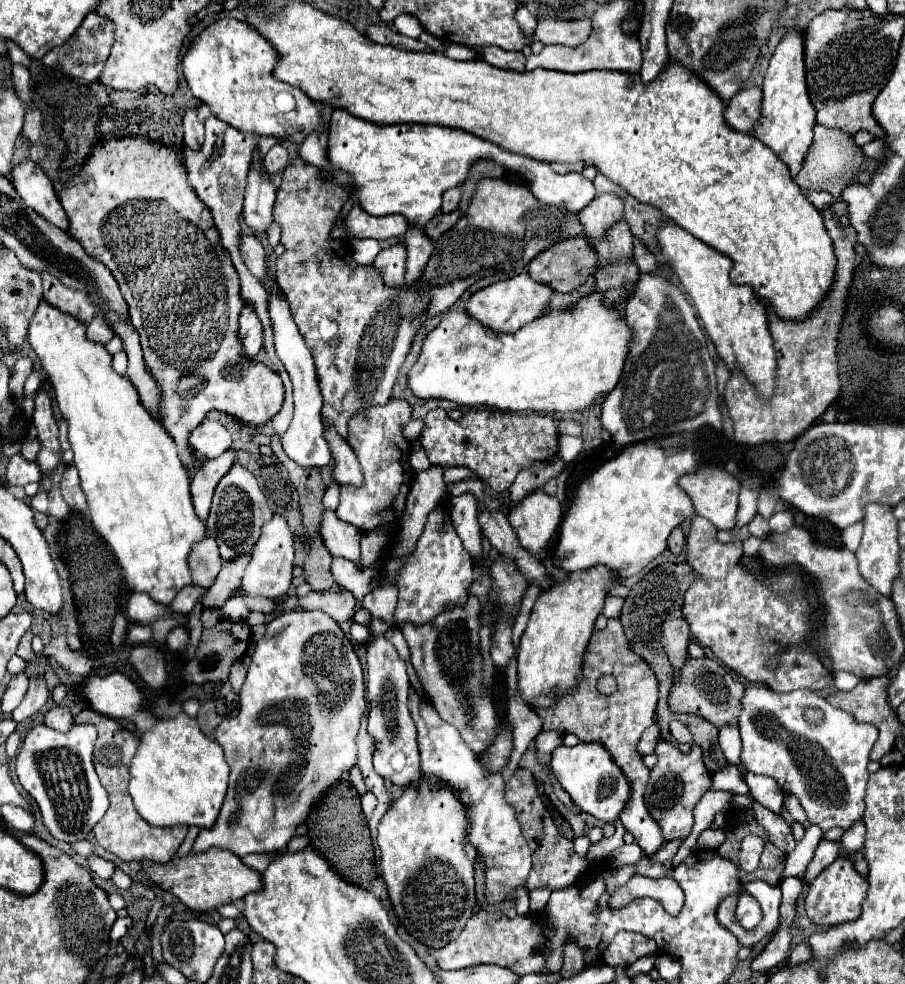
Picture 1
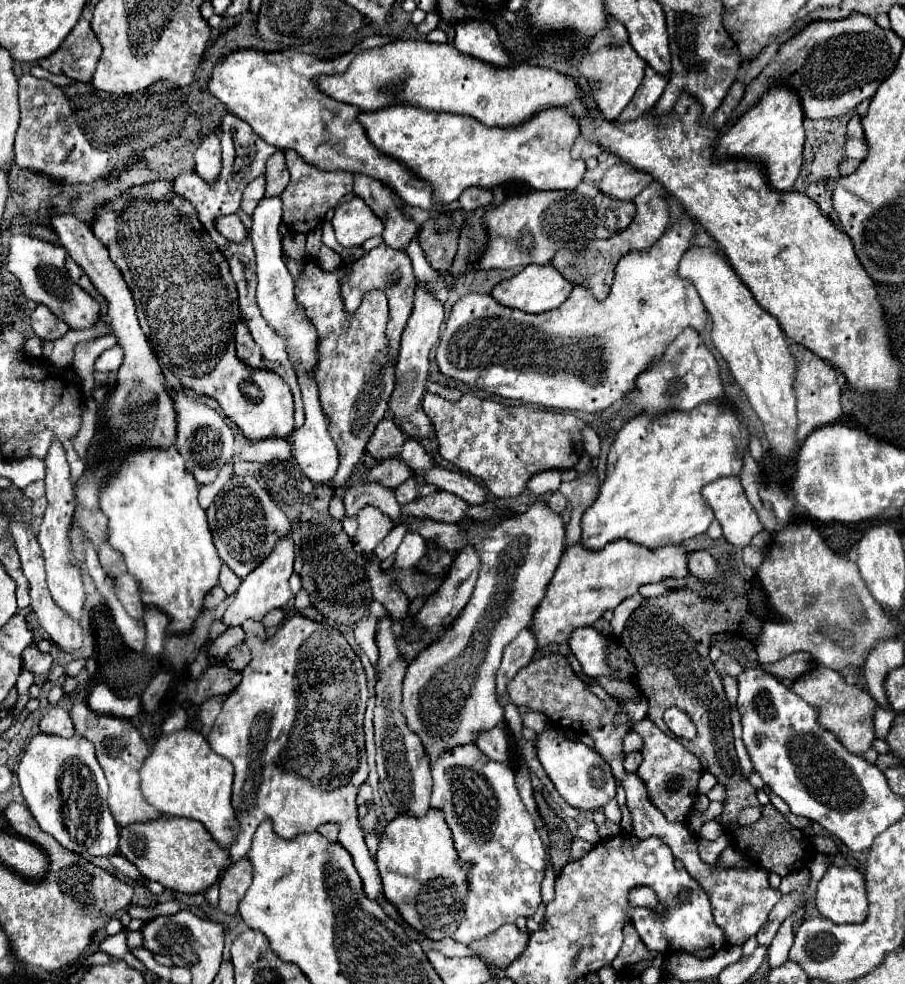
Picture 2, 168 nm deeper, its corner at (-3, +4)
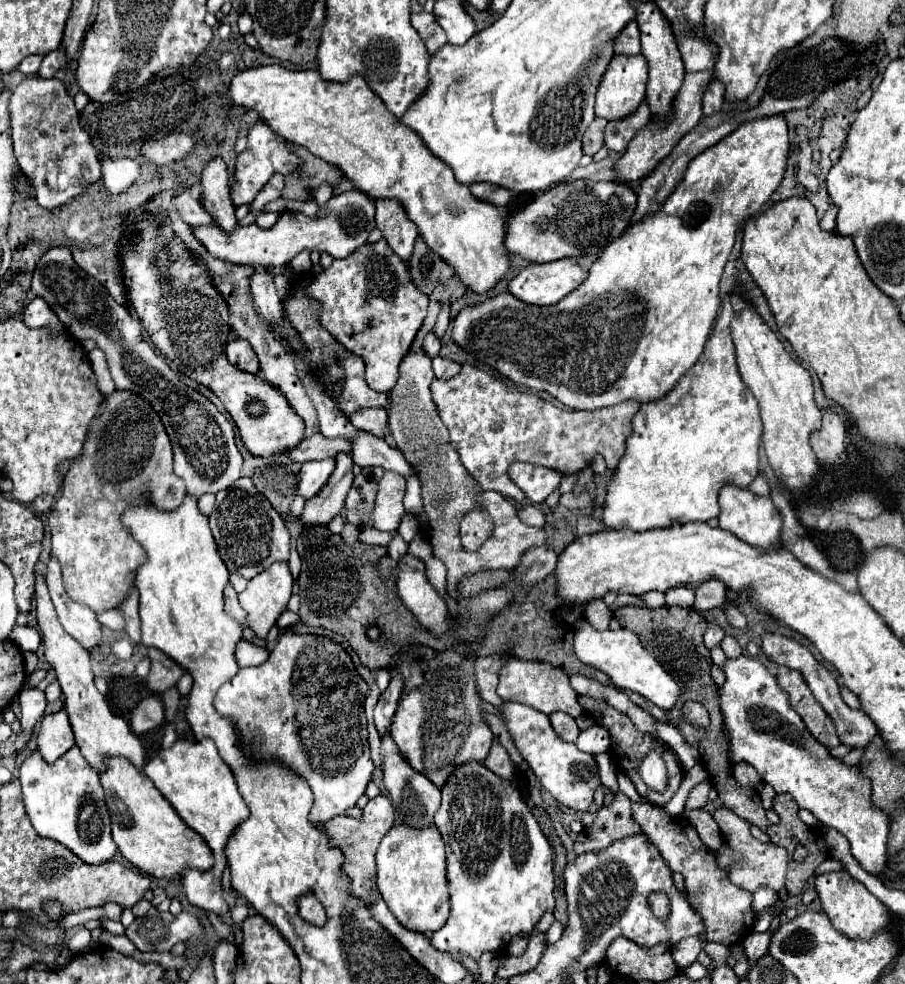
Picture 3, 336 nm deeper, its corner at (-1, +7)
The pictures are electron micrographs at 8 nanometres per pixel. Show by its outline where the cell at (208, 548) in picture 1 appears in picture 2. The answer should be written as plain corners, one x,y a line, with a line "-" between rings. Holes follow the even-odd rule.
222,566
222,572
220,572
220,586
226,590
226,594
234,594
240,586
240,578
228,568
228,566

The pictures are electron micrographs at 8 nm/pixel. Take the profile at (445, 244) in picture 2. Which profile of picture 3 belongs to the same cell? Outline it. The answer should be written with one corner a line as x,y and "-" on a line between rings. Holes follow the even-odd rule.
418,237
414,245
412,261
410,261
410,277
418,285
418,289
430,295
434,287
444,283
452,275
454,275
454,269
450,269
450,265
432,249
428,249
422,237

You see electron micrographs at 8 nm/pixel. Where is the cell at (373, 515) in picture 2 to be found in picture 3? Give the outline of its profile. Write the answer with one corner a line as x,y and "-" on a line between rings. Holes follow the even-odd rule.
386,473
380,481
380,489
374,501
374,511
370,513
370,521
374,529
394,531
398,529
400,517
404,513
402,499
406,493
406,479
398,477
398,473

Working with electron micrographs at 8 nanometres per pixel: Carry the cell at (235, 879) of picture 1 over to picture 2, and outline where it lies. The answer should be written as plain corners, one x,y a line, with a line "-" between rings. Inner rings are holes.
162,816
154,822
126,824
120,828
120,852
148,880
186,894
204,892
230,864
228,852
214,842
214,838
208,834
208,830
202,828
200,822
174,816

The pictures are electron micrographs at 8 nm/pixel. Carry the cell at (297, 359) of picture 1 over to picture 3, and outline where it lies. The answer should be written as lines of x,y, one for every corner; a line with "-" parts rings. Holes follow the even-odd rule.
326,457
324,461
306,461
306,463
302,463
298,495
302,495
304,499
314,497
322,489
322,485
326,485
330,473
334,471
334,465
336,465
334,457

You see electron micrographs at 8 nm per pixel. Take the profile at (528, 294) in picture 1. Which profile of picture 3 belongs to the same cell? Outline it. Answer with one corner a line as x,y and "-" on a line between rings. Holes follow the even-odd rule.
574,259
552,263
532,263
508,283
508,293
530,305
554,305
574,291
586,277
586,271

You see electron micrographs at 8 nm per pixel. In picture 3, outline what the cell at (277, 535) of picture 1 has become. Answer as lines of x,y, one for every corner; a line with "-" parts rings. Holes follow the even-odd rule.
276,561
264,573
250,579
248,587
238,593
240,607
248,613
248,627
266,637
268,629
276,623
292,597
292,573
286,561

